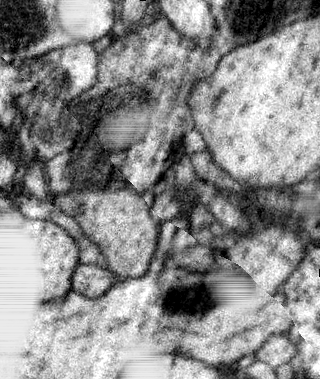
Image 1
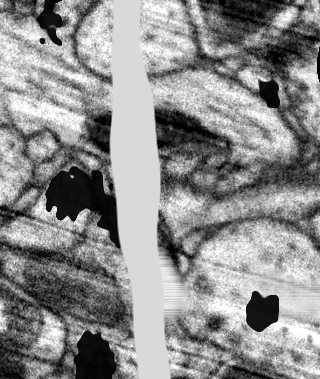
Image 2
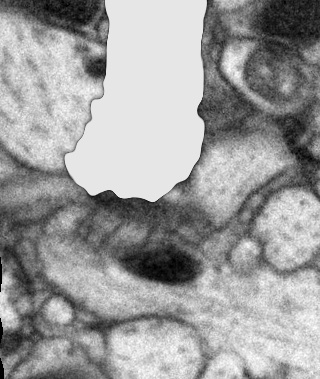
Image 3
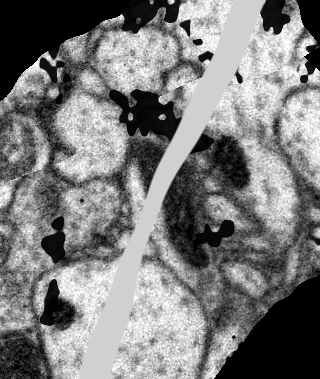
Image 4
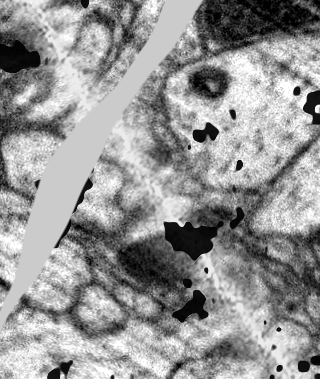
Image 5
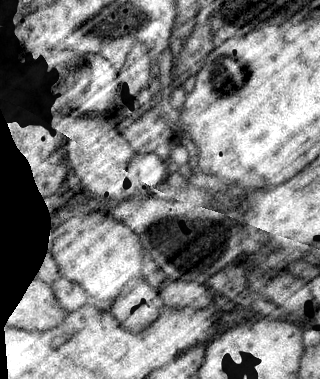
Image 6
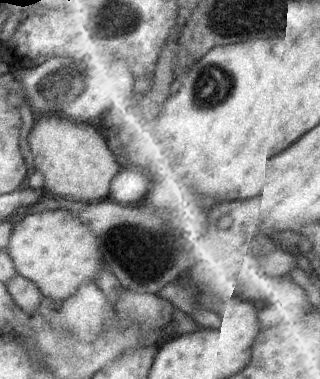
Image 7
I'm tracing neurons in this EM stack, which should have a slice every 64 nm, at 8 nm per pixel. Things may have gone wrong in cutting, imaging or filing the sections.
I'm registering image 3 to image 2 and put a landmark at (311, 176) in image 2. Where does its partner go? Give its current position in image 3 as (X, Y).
(8, 211)

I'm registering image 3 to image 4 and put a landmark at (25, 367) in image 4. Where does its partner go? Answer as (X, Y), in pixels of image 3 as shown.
(69, 8)

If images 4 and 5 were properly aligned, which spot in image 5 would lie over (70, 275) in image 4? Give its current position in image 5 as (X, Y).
(183, 108)

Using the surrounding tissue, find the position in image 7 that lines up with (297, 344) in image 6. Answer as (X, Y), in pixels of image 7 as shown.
(249, 323)

